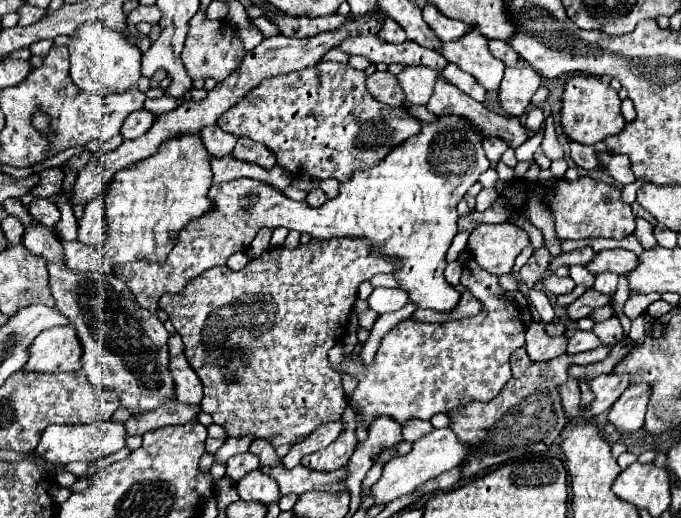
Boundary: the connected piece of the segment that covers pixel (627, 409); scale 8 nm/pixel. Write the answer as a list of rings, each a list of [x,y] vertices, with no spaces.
[[[631,384],[621,398],[611,406],[609,420],[613,426],[625,432],[635,432],[643,426],[647,404],[649,404],[649,384]]]

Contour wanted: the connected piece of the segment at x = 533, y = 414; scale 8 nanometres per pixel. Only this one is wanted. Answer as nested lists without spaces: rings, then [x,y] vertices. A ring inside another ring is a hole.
[[[599,346],[595,350],[587,350],[583,354],[563,354],[549,362],[533,362],[525,348],[519,348],[511,356],[513,378],[503,386],[497,398],[491,402],[471,402],[461,406],[459,410],[449,412],[451,430],[459,436],[461,442],[469,444],[469,456],[461,464],[463,476],[473,478],[493,466],[501,466],[513,458],[519,458],[529,452],[547,450],[561,434],[567,424],[567,414],[563,412],[563,404],[559,400],[559,384],[565,384],[571,364],[595,364],[603,360],[611,352],[609,346]]]

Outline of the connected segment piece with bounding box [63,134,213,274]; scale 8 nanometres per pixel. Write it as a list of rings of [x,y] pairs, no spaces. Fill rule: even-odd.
[[[183,134],[165,140],[155,154],[139,164],[119,170],[105,194],[109,240],[103,246],[87,246],[77,242],[63,242],[65,266],[73,272],[101,272],[111,274],[115,266],[151,260],[163,262],[173,248],[169,240],[171,232],[183,230],[183,226],[203,216],[211,208],[207,196],[211,188],[211,154],[205,150],[199,134]]]

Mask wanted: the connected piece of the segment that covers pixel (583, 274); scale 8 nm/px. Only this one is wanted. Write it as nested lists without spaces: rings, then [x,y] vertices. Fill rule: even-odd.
[[[570,266],[569,275],[577,285],[584,285],[587,289],[593,288],[595,276],[592,275],[584,266]]]

